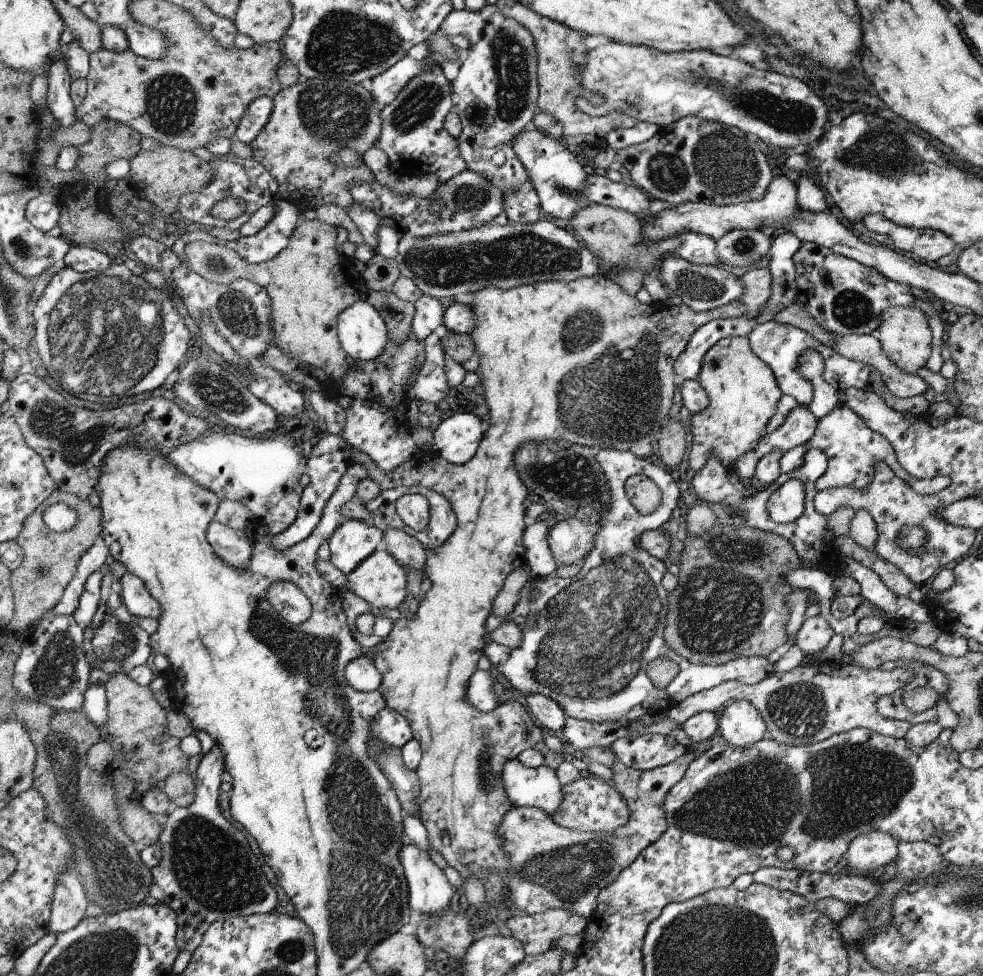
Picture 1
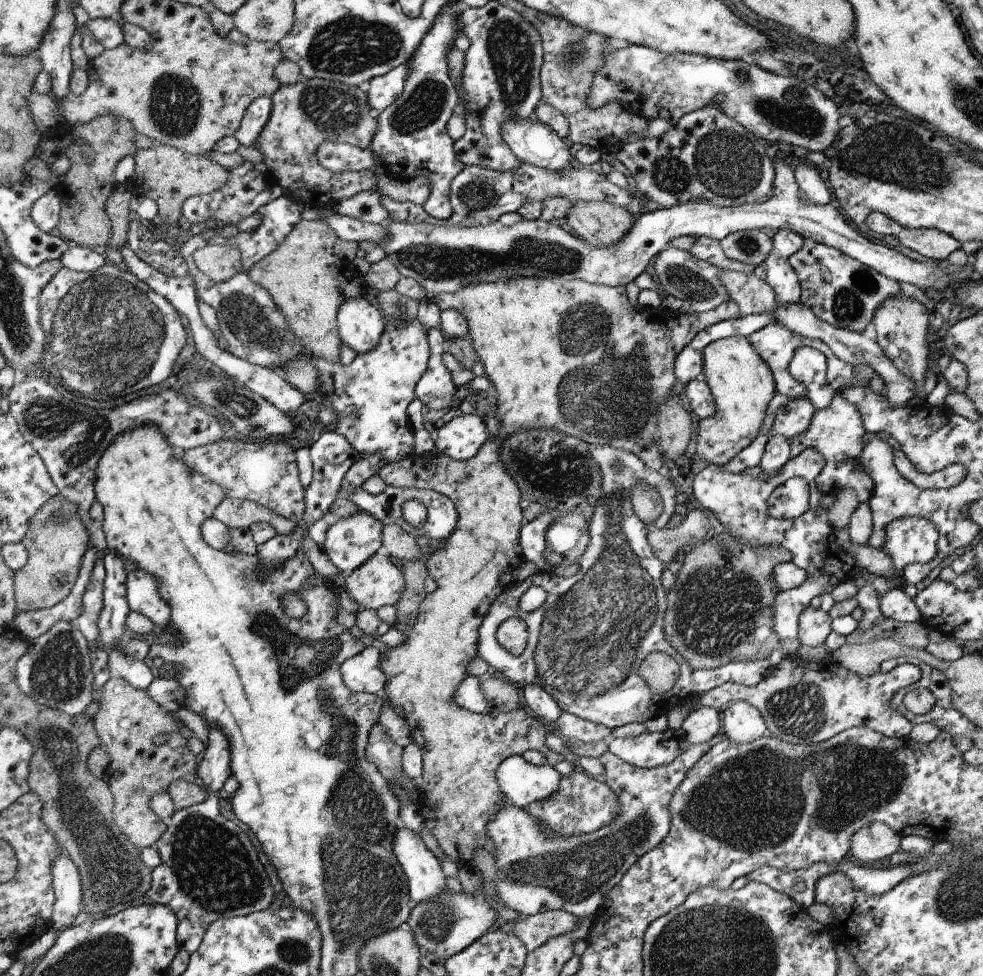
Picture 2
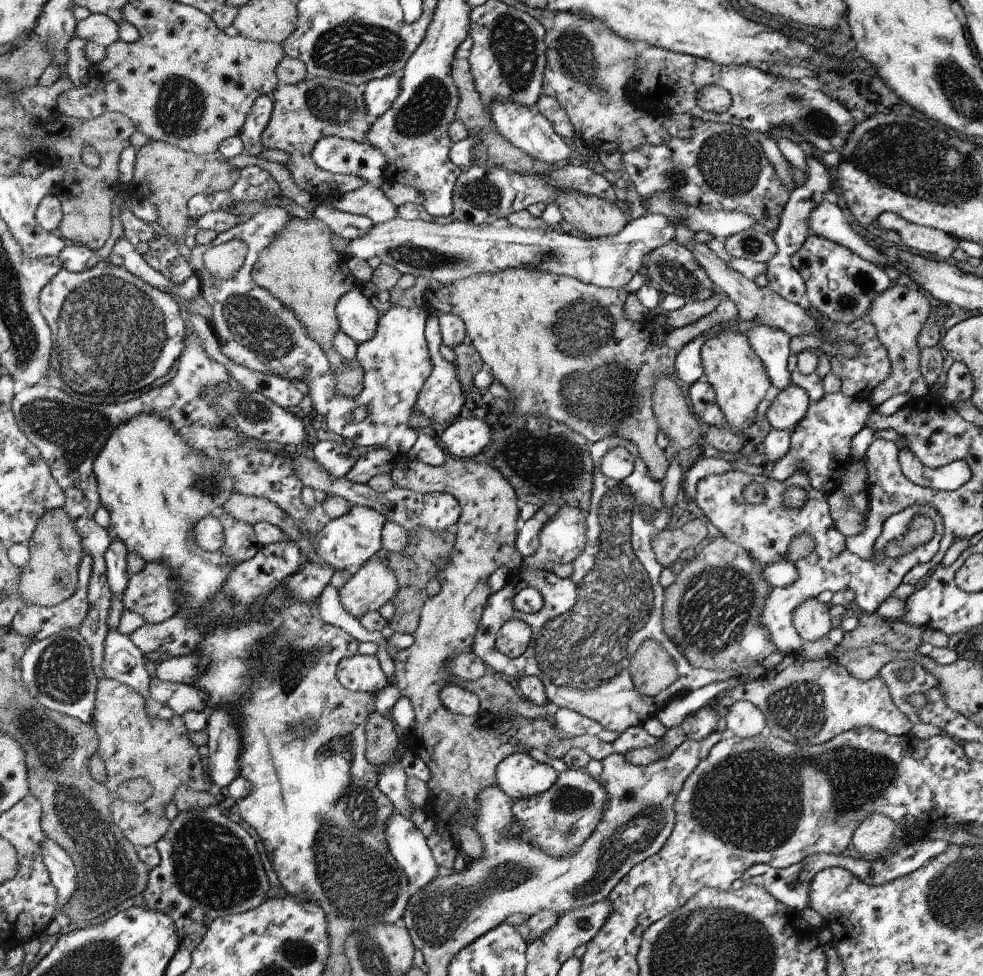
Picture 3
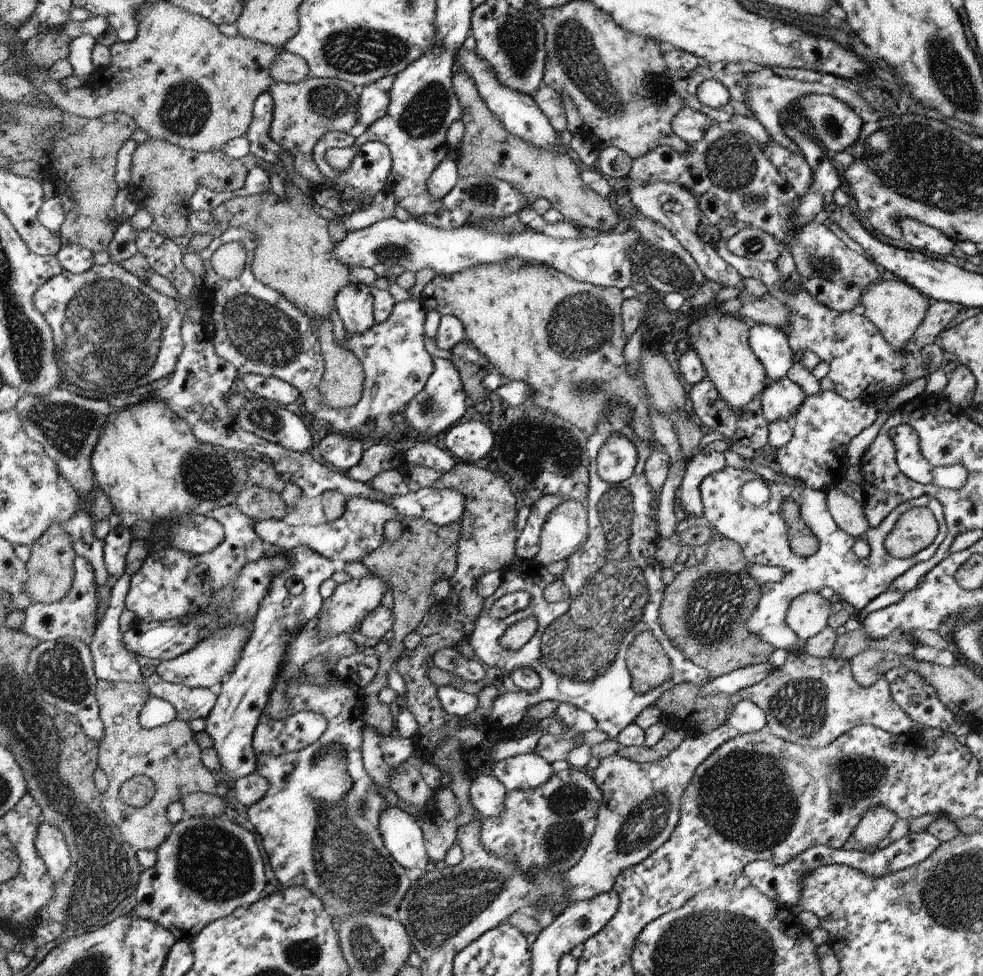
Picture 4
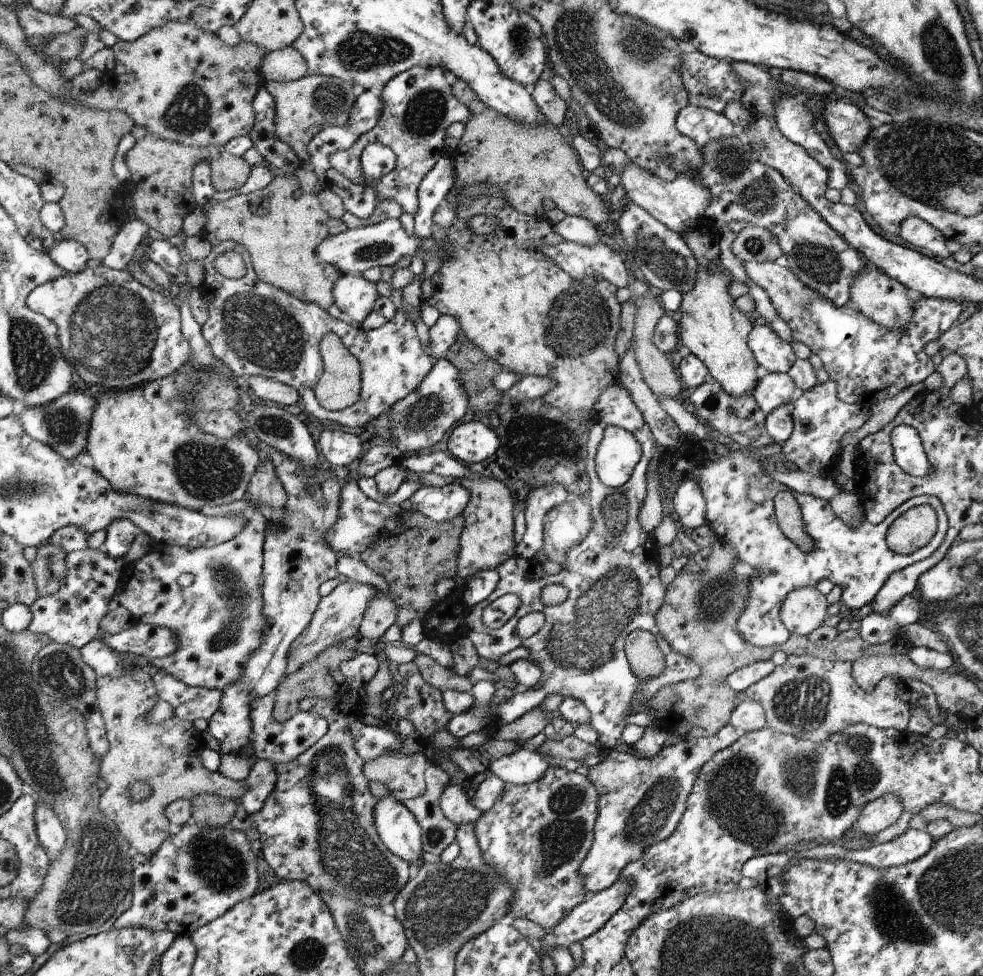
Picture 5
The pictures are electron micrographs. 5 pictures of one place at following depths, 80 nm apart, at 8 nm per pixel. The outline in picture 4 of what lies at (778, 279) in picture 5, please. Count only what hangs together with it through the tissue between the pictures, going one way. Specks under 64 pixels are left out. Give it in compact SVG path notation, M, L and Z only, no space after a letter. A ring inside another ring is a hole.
M720 239L715 245L717 253L733 266L742 277L758 278L766 285L767 292L777 298L789 310L789 324L792 330L788 332L787 339L795 353L801 354L805 350L812 350L820 360L828 363L830 371L827 377L834 383L834 390L846 400L861 400L865 403L876 404L879 393L885 391L898 391L907 384L914 383L916 379L926 378L928 369L922 359L922 348L926 344L938 342L942 332L948 324L956 318L960 310L959 305L946 301L936 301L927 308L923 322L915 330L914 336L908 339L903 351L896 349L884 338L884 334L868 320L861 311L844 311L827 307L806 288L790 290L781 277L780 268L775 261L751 261L731 253L726 241Z

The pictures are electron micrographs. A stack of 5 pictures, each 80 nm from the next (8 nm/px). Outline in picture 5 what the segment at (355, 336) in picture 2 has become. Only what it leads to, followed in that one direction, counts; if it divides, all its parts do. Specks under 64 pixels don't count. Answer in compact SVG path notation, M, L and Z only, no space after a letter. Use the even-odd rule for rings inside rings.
M343 274L336 280L335 303L342 317L360 326L372 313L379 294L376 283L368 282L361 274Z

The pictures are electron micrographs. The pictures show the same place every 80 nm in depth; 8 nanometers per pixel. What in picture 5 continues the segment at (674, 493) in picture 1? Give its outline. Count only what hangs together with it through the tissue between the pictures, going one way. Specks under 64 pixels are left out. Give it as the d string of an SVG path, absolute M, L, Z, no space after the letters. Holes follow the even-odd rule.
M610 386L600 397L588 431L585 464L590 480L588 500L594 518L594 527L589 536L568 551L567 567L555 576L548 576L537 565L528 572L520 571L516 562L518 555L500 564L495 569L500 575L496 590L486 600L472 607L467 616L467 636L479 657L493 662L499 662L502 656L518 647L527 648L530 652L528 660L536 661L546 678L542 688L517 690L510 702L502 702L496 710L496 722L510 724L532 708L540 707L548 696L558 692L564 699L576 698L588 708L591 726L600 736L599 744L602 749L612 749L623 744L622 732L627 725L625 717L632 715L635 696L639 696L636 705L640 710L644 700L652 700L664 686L694 680L702 675L702 670L690 657L670 647L657 626L657 613L664 604L667 588L659 578L662 568L657 558L656 538L643 530L640 521L640 513L647 499L648 466L653 462L656 450L653 435L638 406L632 403L630 394L620 386ZM614 427L624 428L634 434L642 450L640 462L634 468L632 477L620 487L605 486L595 472L595 455L604 437L604 430ZM550 584L561 584L570 591L562 604L542 604L542 589ZM508 593L516 594L522 602L516 614L498 630L485 627L482 622L484 608ZM532 612L544 614L544 626L534 636L522 640L516 636L516 624ZM634 630L649 631L655 635L666 662L666 668L660 676L648 680L634 676L624 652L626 636Z

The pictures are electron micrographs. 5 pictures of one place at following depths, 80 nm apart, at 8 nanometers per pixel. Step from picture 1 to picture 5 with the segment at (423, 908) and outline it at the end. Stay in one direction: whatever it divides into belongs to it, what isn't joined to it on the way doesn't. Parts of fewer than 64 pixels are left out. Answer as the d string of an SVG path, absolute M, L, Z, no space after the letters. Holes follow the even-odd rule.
M384 796L375 808L375 826L384 845L402 860L418 864L422 857L421 829L402 801Z

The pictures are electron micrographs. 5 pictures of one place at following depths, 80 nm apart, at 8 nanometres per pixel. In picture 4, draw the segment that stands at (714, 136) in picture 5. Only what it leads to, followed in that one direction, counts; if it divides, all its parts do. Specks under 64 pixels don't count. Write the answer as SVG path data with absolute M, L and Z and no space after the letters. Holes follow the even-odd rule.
M688 106L679 110L671 122L672 130L689 144L698 142L713 124L717 123L708 115Z

